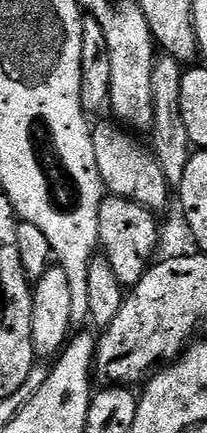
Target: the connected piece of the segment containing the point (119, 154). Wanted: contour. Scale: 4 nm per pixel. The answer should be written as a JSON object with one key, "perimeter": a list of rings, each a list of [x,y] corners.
{"perimeter":[[[103,122],[92,127],[94,155],[104,187],[111,194],[131,199],[143,207],[161,212],[169,200],[171,187],[165,180],[158,160],[144,143],[141,145],[133,138],[135,136],[132,133],[116,123],[113,124]]]}

